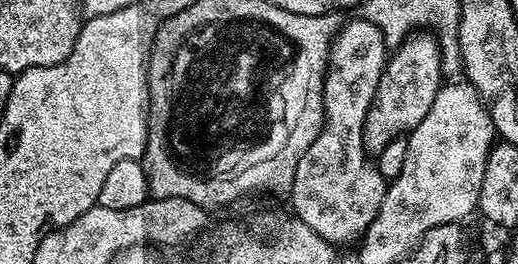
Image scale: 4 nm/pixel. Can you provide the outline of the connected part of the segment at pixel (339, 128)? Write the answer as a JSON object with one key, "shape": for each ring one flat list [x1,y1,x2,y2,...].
{"shape":[[356,18,342,25,335,33,327,56,327,68,323,80,323,123,325,127,317,134,316,140,301,154,297,163,296,173,293,175,292,186,289,191,291,208,294,215,305,226,309,226,321,238,330,244,342,246,352,240,358,241,364,230,377,218,377,210,381,210,381,202,387,193,388,181,380,174,376,161,372,159,363,145,363,123,369,114,369,106,377,94,377,86,381,82,383,68,387,64,389,45,373,26,373,22]]}

